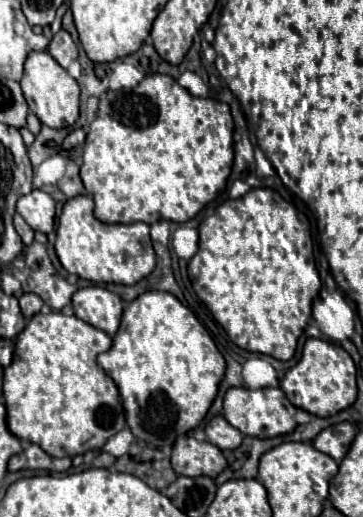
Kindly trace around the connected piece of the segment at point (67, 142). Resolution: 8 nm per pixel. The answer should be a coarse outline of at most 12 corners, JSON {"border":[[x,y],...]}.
{"border":[[83,128],[72,130],[62,143],[64,150],[71,150],[85,142]]}

